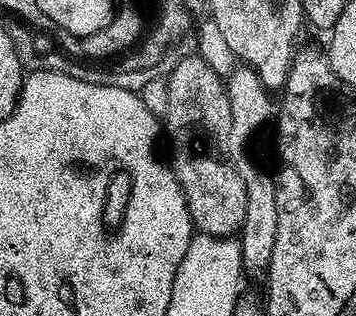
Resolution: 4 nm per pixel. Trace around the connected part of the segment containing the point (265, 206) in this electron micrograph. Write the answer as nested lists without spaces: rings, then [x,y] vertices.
[[[241,64],[227,75],[225,87],[231,100],[231,136],[227,143],[227,153],[233,161],[233,167],[243,176],[243,184],[247,188],[247,216],[243,216],[243,224],[239,231],[241,244],[241,268],[246,275],[264,275],[271,264],[271,248],[275,248],[275,228],[277,227],[277,209],[275,208],[276,181],[249,155],[249,141],[256,130],[272,123],[275,118],[274,95],[262,85],[259,76],[249,66]]]

